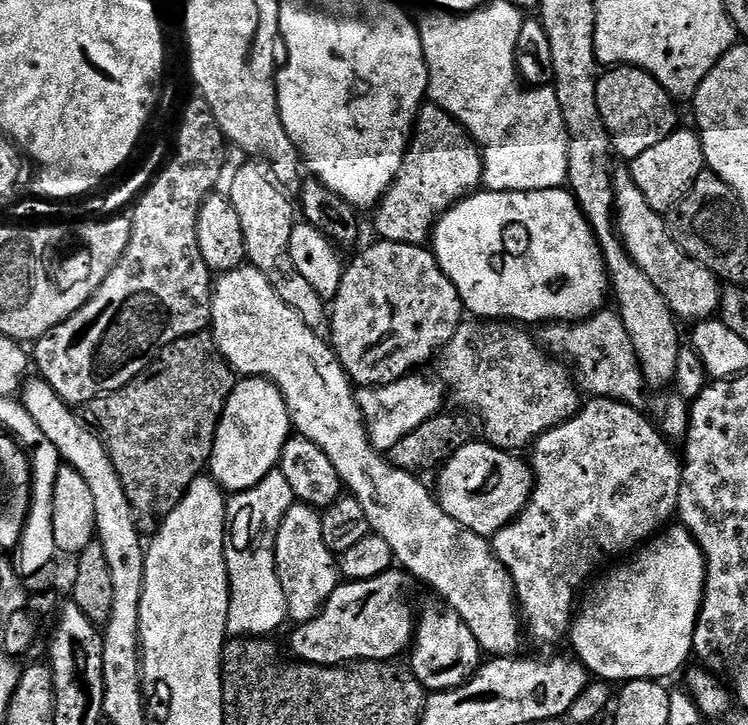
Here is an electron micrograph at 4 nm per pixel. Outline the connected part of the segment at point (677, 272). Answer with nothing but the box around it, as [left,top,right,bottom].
[614,167,722,322]

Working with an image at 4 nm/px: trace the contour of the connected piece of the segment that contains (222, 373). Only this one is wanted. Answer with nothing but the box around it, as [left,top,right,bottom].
[87,331,237,533]

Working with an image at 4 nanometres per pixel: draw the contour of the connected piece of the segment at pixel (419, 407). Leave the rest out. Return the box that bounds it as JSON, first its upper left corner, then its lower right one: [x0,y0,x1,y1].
[356,374,446,453]

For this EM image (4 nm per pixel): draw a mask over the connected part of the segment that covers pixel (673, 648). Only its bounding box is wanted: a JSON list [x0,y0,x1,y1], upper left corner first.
[570,526,708,682]

